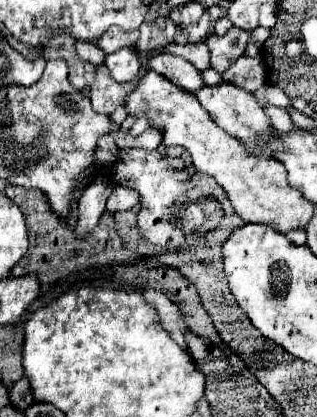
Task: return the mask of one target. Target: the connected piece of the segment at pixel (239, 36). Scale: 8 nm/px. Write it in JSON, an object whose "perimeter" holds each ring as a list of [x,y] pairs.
{"perimeter":[[[232,27],[224,36],[210,35],[206,40],[210,50],[211,67],[222,76],[240,56],[244,56],[250,42],[250,32]]]}

